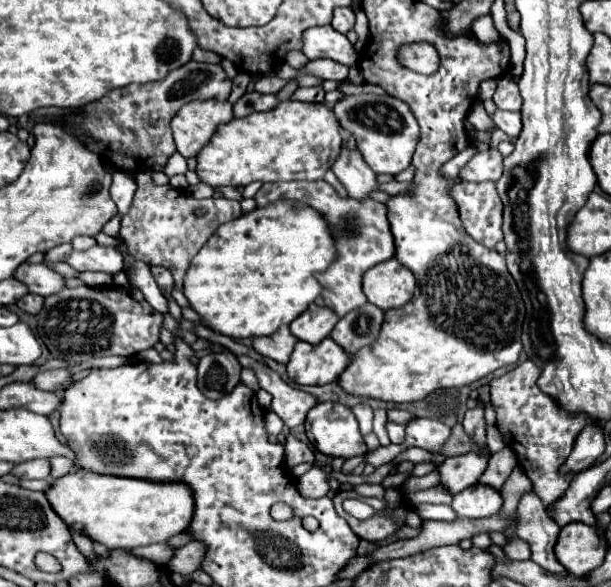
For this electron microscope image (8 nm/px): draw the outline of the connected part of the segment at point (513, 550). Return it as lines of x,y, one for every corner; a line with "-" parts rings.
512,537
512,539
502,547
502,551
506,553
508,559
518,559
518,561
530,559
530,549
528,549
528,545
526,545
522,539
518,539
518,537

